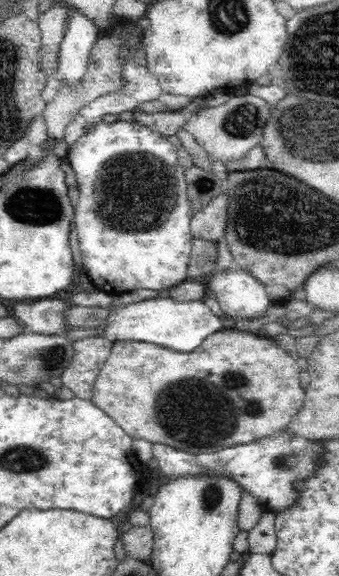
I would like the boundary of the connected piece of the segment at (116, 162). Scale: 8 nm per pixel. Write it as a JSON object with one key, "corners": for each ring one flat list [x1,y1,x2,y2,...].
{"corners":[[116,120,112,123,99,122,93,129,90,129,85,135,75,140,68,149,67,156,70,158,72,168,76,173,80,194,75,208,75,229,77,229,77,239,81,257,85,264,87,275,98,287,98,291,105,291,110,294,121,294,133,289,168,289,189,279,187,277,187,265,189,262,189,252,191,251,190,219,192,205,190,204,187,188,187,178,185,168,181,166,178,160,177,150,163,134,151,131,145,125,135,121]]}

